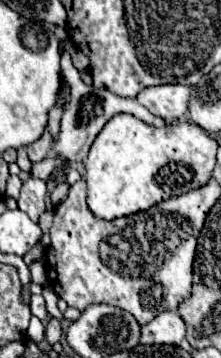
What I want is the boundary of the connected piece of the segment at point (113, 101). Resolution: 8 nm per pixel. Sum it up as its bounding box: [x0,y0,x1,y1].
[52,37,174,161]

